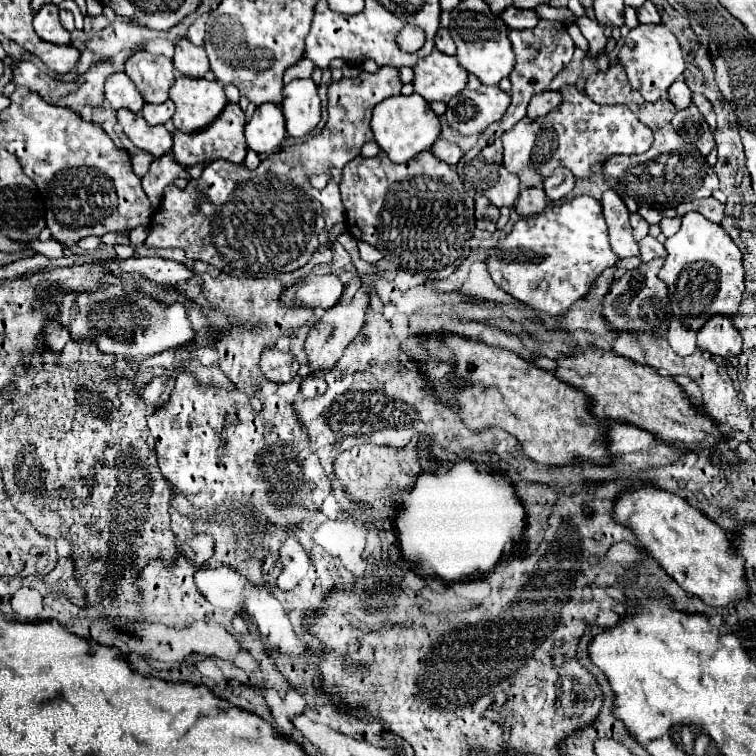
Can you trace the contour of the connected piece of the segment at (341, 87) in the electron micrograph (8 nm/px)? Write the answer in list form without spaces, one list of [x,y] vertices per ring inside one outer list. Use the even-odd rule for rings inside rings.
[[[385,65],[379,67],[375,73],[361,71],[355,79],[341,79],[337,83],[329,85],[329,119],[323,131],[315,137],[311,137],[305,143],[287,145],[279,151],[271,153],[261,161],[261,165],[255,171],[249,171],[245,165],[229,163],[229,161],[213,161],[205,167],[203,175],[195,181],[189,181],[187,189],[181,191],[175,185],[167,185],[163,193],[163,201],[157,207],[153,219],[151,219],[151,233],[145,239],[147,247],[179,247],[187,253],[193,261],[205,261],[221,271],[225,271],[231,277],[275,277],[279,273],[295,271],[303,267],[309,257],[319,249],[319,233],[321,233],[321,245],[327,241],[329,229],[345,219],[345,209],[339,197],[339,181],[343,167],[355,159],[361,153],[363,143],[373,141],[371,131],[371,111],[377,103],[391,95],[401,93],[401,75],[397,67]],[[329,171],[333,179],[329,185],[321,191],[313,189],[309,183],[311,175],[319,175]],[[197,189],[205,191],[209,195],[209,201],[201,201],[201,211],[195,211],[193,203],[199,199]]]

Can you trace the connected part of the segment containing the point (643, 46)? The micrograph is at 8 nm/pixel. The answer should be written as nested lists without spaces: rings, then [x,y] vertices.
[[[661,23],[639,25],[631,29],[623,41],[623,47],[619,49],[617,59],[621,59],[631,87],[637,89],[645,101],[657,101],[659,97],[665,97],[669,85],[681,79],[685,71],[685,61],[683,61],[683,53],[681,53],[677,37]]]

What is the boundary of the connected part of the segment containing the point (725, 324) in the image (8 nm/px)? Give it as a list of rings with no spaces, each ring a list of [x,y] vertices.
[[[713,315],[697,333],[697,345],[703,351],[719,357],[735,357],[741,353],[743,339],[731,317],[728,315]]]

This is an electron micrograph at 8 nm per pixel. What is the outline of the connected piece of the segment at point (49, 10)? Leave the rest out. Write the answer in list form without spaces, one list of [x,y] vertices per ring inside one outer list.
[[[53,3],[41,7],[41,11],[33,19],[33,29],[43,41],[49,41],[55,45],[67,45],[69,43],[69,31],[61,27],[59,7]]]

